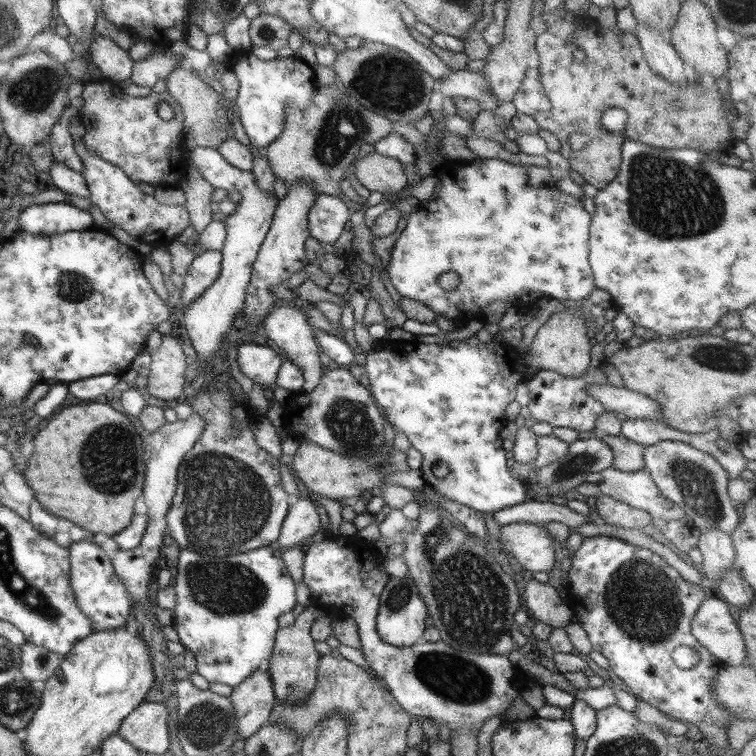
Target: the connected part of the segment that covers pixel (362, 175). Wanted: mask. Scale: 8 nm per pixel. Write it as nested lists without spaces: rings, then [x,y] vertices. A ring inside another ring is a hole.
[[[374,152],[354,164],[356,178],[370,192],[381,192],[386,198],[392,198],[409,186],[405,165],[393,157]]]

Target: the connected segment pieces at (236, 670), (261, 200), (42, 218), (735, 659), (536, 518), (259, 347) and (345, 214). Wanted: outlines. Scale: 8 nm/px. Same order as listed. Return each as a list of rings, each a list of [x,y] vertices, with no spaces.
[[[275,545],[226,557],[210,557],[182,549],[177,566],[177,605],[173,610],[173,627],[179,641],[196,658],[196,672],[210,685],[225,684],[236,689],[256,671],[269,668],[269,658],[275,647],[278,618],[296,605],[296,582],[285,568],[283,550]]]
[[[196,147],[188,153],[190,166],[199,170],[204,180],[215,189],[220,188],[230,192],[235,197],[237,204],[235,212],[224,217],[227,241],[224,242],[221,250],[223,259],[220,276],[200,298],[197,298],[185,309],[184,320],[189,334],[188,338],[196,350],[199,362],[208,362],[208,360],[216,358],[236,316],[244,308],[254,261],[257,259],[261,244],[271,227],[272,217],[280,200],[274,192],[264,192],[259,188],[256,184],[256,177],[251,171],[240,170],[232,166],[217,148]]]
[[[64,202],[28,206],[17,221],[21,230],[32,236],[52,236],[95,227],[89,211]]]
[[[708,595],[704,599],[691,622],[691,633],[694,638],[706,649],[714,658],[717,658],[725,665],[738,666],[744,664],[747,656],[747,648],[741,630],[737,625],[737,617],[729,603],[722,598]]]
[[[525,500],[522,504],[496,511],[493,518],[500,526],[520,521],[534,524],[562,522],[570,529],[592,522],[588,521],[588,516],[572,511],[566,505],[534,500]]]
[[[248,342],[237,349],[238,368],[255,384],[271,390],[277,387],[277,374],[281,367],[280,355],[264,342]]]
[[[319,194],[314,206],[307,214],[307,227],[310,237],[317,241],[332,244],[344,232],[351,212],[347,202],[329,194]]]

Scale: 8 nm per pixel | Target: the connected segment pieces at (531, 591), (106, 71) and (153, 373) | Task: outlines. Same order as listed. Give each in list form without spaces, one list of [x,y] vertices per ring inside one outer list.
[[[528,577],[524,600],[529,612],[540,622],[554,628],[564,629],[574,615],[569,605],[560,598],[559,592],[548,583]]]
[[[98,36],[90,42],[90,46],[88,54],[106,80],[119,84],[132,76],[134,60],[110,37]]]
[[[174,334],[163,336],[160,348],[151,355],[148,392],[171,404],[182,400],[188,388],[184,373],[188,366],[186,356]]]

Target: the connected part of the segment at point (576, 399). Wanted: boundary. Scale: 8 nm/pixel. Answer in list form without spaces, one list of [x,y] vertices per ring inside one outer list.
[[[589,367],[586,374],[580,378],[566,378],[552,370],[540,370],[527,381],[530,396],[527,407],[531,418],[538,420],[538,423],[546,422],[553,428],[572,428],[578,432],[588,432],[595,429],[596,419],[605,412],[602,404],[587,392],[587,388],[592,385],[608,383],[602,367]]]

